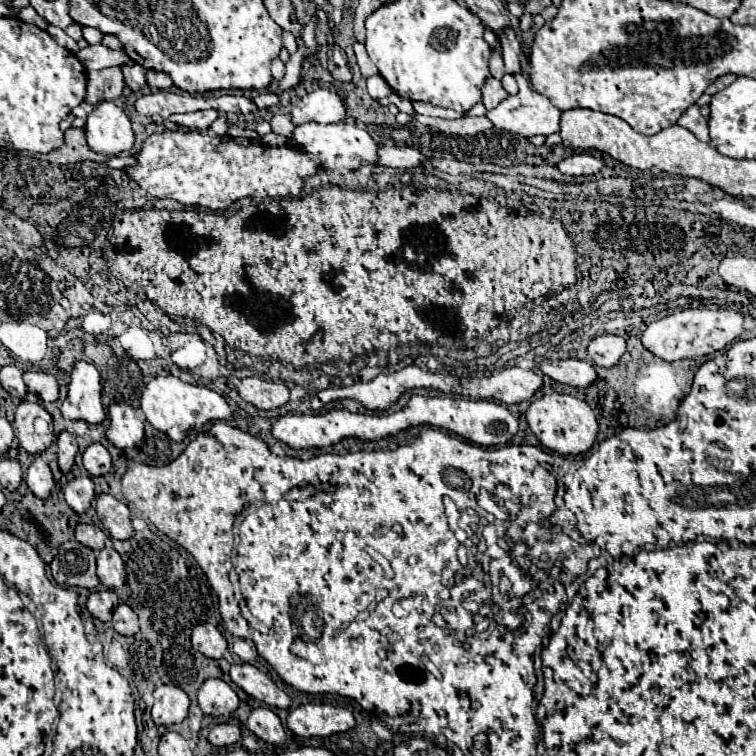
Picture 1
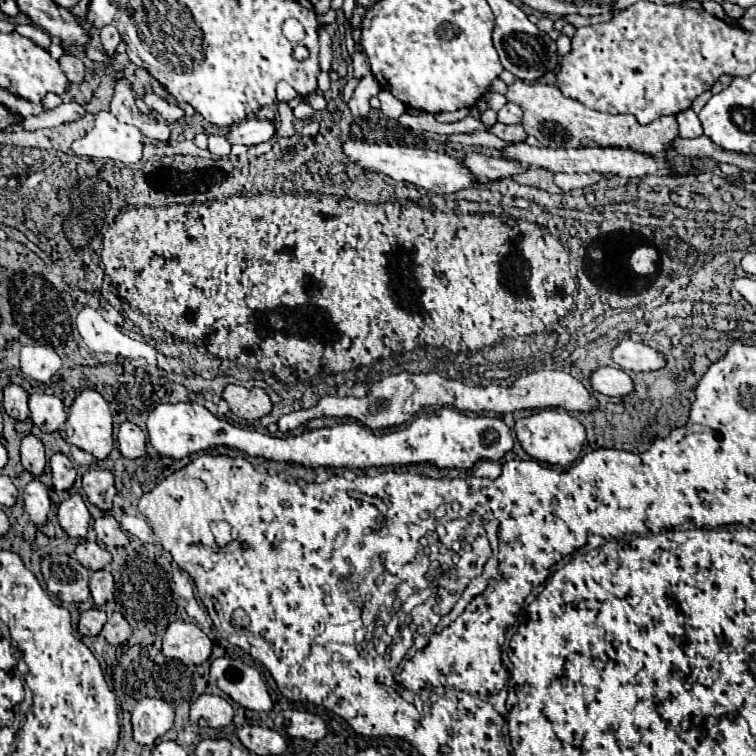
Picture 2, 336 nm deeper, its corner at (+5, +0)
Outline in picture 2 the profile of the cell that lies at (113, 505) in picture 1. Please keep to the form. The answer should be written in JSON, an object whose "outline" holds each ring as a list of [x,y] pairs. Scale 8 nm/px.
{"outline":[[[104,514],[102,518],[98,518],[94,522],[94,530],[96,530],[96,536],[102,544],[106,546],[126,546],[128,544],[128,536],[120,530],[120,524],[114,520],[114,516],[110,514]]]}

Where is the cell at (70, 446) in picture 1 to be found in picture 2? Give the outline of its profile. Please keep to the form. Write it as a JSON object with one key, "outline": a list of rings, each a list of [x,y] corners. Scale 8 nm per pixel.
{"outline":[[[54,454],[50,458],[50,466],[52,466],[52,482],[54,482],[54,488],[58,492],[72,488],[74,480],[76,480],[76,470],[74,470],[70,458],[64,456],[64,454]]]}

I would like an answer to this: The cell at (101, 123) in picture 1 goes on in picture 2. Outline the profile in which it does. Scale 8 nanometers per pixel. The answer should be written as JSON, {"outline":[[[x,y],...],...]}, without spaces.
{"outline":[[[98,112],[94,130],[72,144],[74,154],[90,158],[110,158],[136,164],[142,158],[142,132],[116,120],[112,112]]]}

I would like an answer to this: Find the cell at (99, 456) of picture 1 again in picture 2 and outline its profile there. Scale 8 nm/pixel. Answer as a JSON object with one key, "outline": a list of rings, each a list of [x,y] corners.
{"outline":[[[88,470],[82,476],[82,488],[96,508],[108,512],[112,508],[112,500],[116,496],[114,476],[108,470]]]}

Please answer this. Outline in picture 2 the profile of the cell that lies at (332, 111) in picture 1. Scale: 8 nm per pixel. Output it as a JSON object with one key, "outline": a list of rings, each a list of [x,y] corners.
{"outline":[[[242,120],[240,124],[232,124],[226,140],[230,144],[246,144],[246,146],[256,146],[262,144],[266,140],[272,138],[272,134],[276,132],[274,124],[268,120]]]}

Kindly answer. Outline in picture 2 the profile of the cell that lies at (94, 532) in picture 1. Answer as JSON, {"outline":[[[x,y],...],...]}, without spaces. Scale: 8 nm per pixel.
{"outline":[[[84,540],[84,542],[78,544],[76,558],[88,570],[102,570],[112,560],[112,556],[110,556],[110,552],[106,548],[98,546],[96,542],[88,542],[88,540]]]}

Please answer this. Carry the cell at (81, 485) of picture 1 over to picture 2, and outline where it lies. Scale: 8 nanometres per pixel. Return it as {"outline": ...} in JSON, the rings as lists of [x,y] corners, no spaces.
{"outline":[[[72,494],[58,506],[58,522],[72,538],[84,538],[90,522],[90,512],[80,494]]]}

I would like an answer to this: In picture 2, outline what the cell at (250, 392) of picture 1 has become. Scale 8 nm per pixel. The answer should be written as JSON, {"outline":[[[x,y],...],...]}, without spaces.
{"outline":[[[228,384],[222,392],[222,398],[228,402],[230,410],[244,420],[258,420],[272,410],[272,402],[262,388],[244,388]]]}

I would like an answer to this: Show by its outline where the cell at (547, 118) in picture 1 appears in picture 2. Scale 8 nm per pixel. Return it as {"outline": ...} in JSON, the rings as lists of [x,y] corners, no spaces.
{"outline":[[[508,102],[502,110],[498,110],[498,122],[502,122],[502,124],[520,124],[522,122],[522,110],[516,104]]]}

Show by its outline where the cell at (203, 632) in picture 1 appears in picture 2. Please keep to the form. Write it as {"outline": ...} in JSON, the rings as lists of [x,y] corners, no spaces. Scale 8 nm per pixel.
{"outline":[[[172,622],[162,638],[162,654],[182,664],[202,664],[212,652],[210,638],[190,622]]]}

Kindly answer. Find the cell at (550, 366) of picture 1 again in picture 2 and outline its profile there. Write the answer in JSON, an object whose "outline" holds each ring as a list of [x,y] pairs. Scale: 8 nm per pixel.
{"outline":[[[598,368],[592,378],[592,388],[604,396],[626,396],[634,390],[634,382],[622,368]]]}

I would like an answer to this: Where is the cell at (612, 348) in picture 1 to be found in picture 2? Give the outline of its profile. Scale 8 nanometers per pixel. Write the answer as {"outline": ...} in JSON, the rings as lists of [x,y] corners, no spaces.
{"outline":[[[624,338],[618,342],[618,346],[612,350],[612,360],[620,368],[632,370],[632,372],[652,372],[666,366],[666,358],[662,352],[642,342],[634,342],[630,338]]]}

